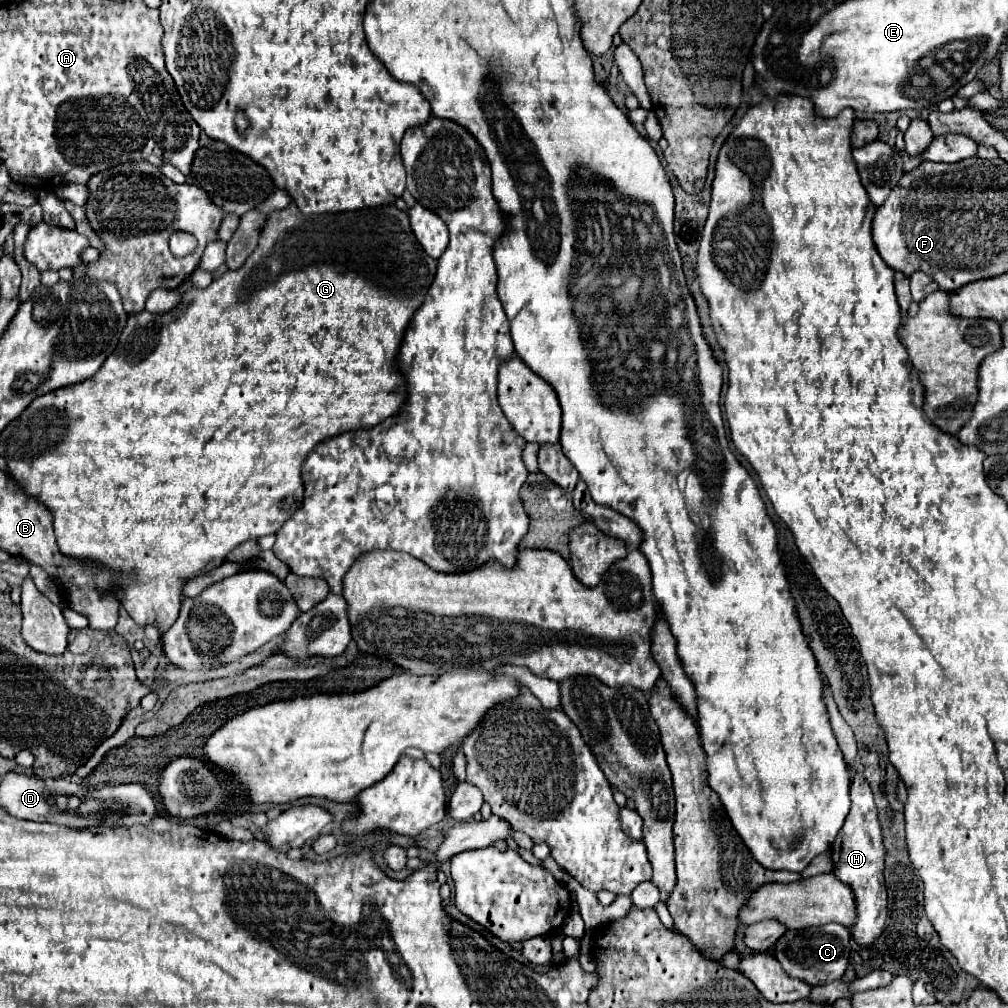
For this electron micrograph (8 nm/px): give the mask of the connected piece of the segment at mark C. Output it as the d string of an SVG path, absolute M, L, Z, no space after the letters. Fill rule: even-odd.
M827 923L821 927L809 927L799 931L789 929L775 943L775 951L773 951L773 957L781 963L783 971L789 977L801 979L809 985L825 985L835 979L841 979L841 975L847 969L849 955L851 955L851 933L847 927L839 923ZM821 973L825 973L825 979L819 977Z

